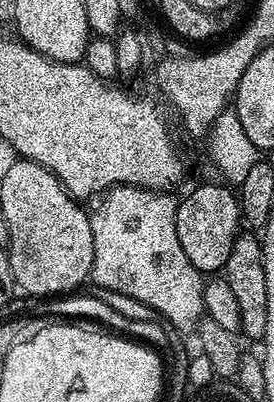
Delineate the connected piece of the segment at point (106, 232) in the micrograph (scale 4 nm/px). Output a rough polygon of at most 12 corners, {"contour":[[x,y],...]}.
{"contour":[[115,185],[91,209],[93,285],[177,331],[203,320],[178,198]]}

